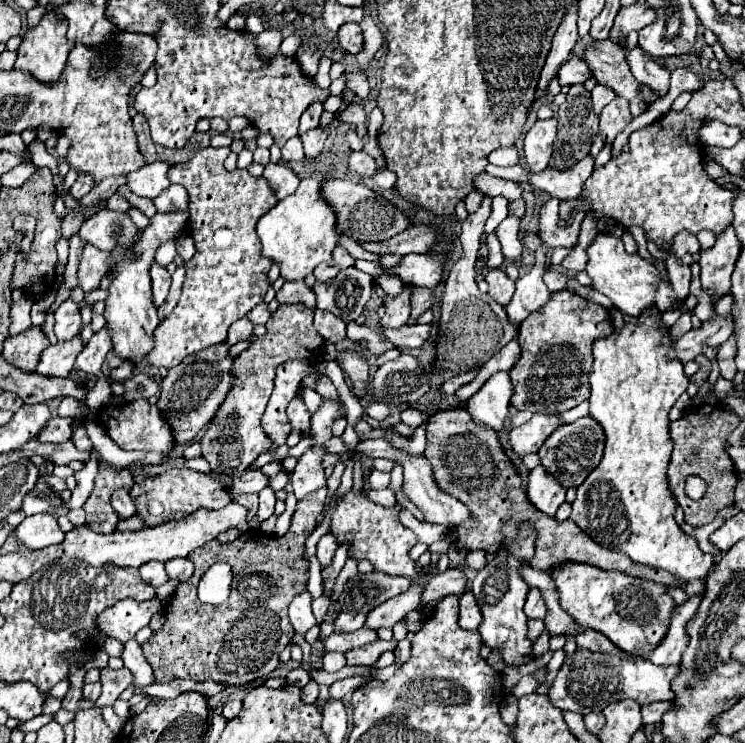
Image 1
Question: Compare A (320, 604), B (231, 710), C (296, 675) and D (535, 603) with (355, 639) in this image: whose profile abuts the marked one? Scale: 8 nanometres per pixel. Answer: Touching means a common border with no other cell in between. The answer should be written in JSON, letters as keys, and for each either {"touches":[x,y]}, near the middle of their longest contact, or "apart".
{"A":"apart","B":"apart","C":"apart","D":"apart"}

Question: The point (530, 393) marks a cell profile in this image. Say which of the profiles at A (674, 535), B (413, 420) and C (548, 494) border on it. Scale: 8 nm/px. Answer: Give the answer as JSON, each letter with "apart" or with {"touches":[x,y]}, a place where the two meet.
{"A":{"touches":[593,361]},"B":"apart","C":"apart"}

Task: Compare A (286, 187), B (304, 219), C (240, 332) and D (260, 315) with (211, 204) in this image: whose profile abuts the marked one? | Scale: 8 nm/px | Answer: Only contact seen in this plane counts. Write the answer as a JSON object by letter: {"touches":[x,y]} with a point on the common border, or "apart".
{"A":{"touches":[270,188]},"B":{"touches":[259,237]},"C":{"touches":[231,325]},"D":{"touches":[253,307]}}

